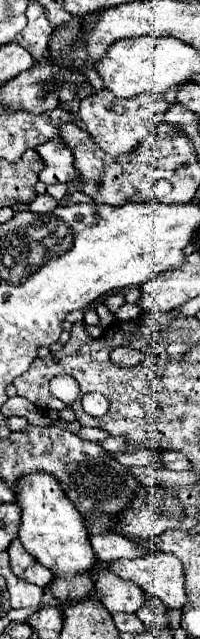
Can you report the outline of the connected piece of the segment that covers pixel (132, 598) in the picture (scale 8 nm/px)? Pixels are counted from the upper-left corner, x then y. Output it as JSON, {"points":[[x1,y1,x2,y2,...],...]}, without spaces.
{"points":[[100,570,96,574,94,594,110,614,138,612,144,604,144,592,140,590,140,586,116,576,110,570]]}

